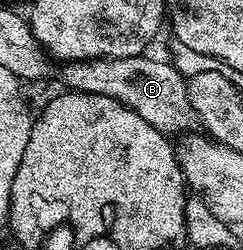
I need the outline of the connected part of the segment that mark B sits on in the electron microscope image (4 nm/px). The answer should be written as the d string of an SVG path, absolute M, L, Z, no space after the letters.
M149 56L130 59L96 58L69 61L63 68L64 82L69 91L77 94L110 96L129 106L165 136L183 135L197 129L196 113L188 99L185 75L177 72L171 61L155 62Z

